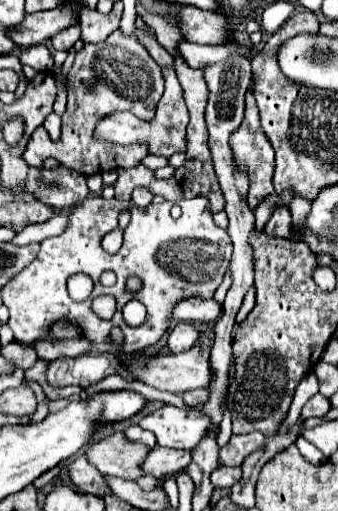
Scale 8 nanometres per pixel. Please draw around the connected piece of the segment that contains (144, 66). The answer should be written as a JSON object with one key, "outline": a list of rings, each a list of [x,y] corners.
{"outline":[[[116,29],[102,43],[84,43],[84,47],[76,53],[72,69],[68,71],[68,105],[62,115],[60,137],[52,141],[42,125],[37,127],[24,151],[24,161],[28,165],[42,167],[44,159],[54,157],[62,167],[82,175],[136,167],[148,155],[144,145],[110,145],[108,141],[96,137],[94,127],[102,117],[108,117],[116,111],[130,111],[138,119],[150,121],[156,113],[156,105],[162,93],[162,69],[148,55],[146,47],[138,41],[136,35],[124,35],[120,29]]]}

